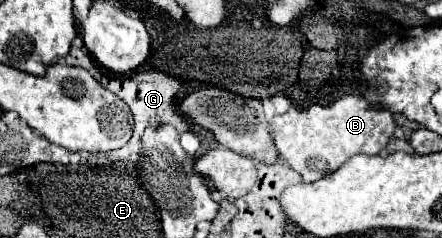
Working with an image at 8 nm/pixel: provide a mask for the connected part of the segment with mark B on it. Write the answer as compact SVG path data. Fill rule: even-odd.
M345 95L325 107L311 105L307 109L299 109L297 102L291 100L289 111L271 121L271 133L281 159L301 173L305 183L315 183L327 173L337 171L357 153L379 155L393 137L395 127L397 123L387 109L371 107L369 101L355 95Z

